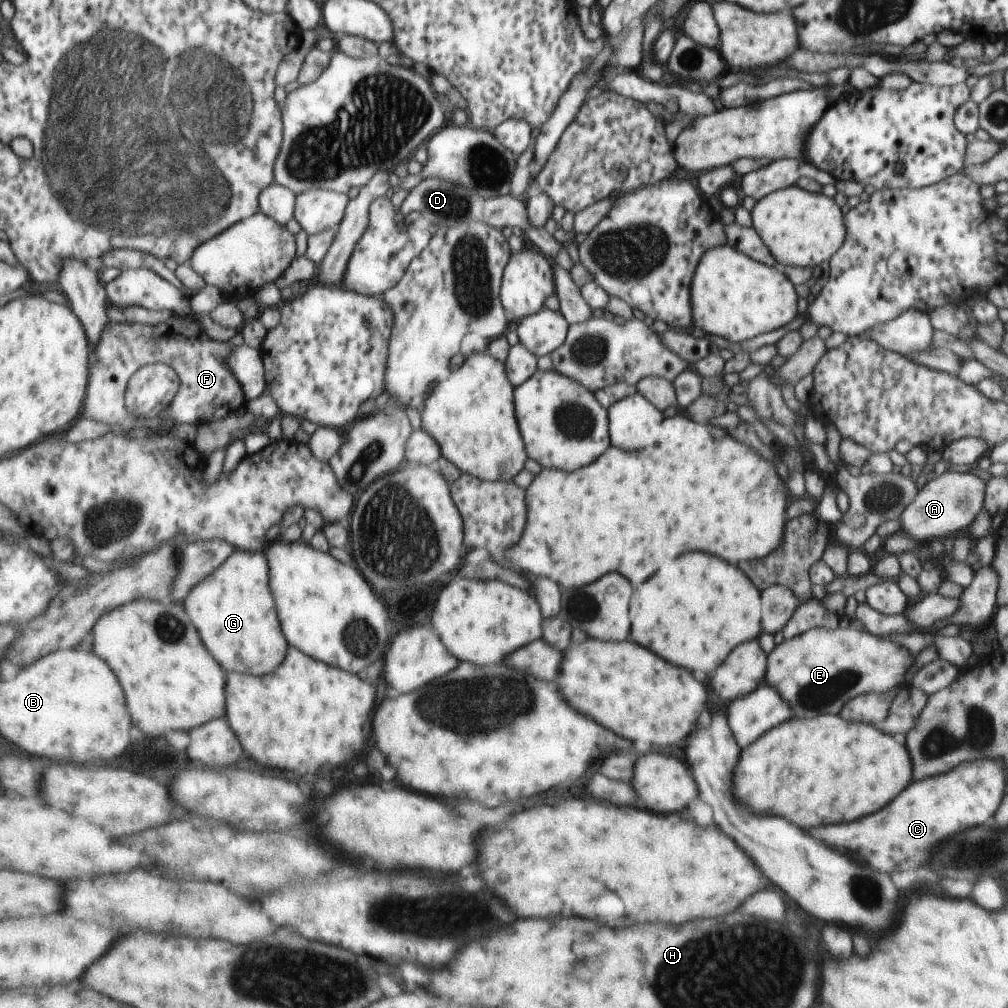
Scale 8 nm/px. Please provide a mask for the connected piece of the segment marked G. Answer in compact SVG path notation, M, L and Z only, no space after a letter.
M237 549L213 575L191 590L187 602L183 604L189 616L193 618L195 626L199 628L201 636L205 636L205 644L213 648L213 656L217 656L217 660L225 664L227 672L245 672L263 676L277 670L277 666L282 666L285 658L288 658L291 644L283 632L277 600L269 586L271 572L272 568L265 551Z

